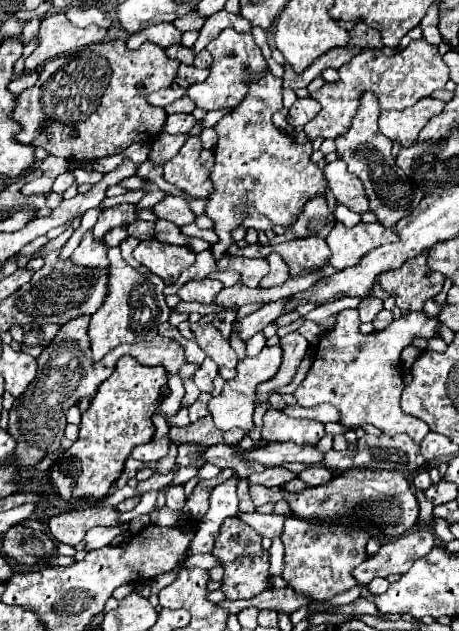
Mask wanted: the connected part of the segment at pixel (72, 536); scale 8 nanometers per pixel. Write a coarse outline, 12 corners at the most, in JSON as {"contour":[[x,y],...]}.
{"contour":[[92,506],[50,518],[56,542],[76,546],[94,526],[118,526],[114,508]]}

